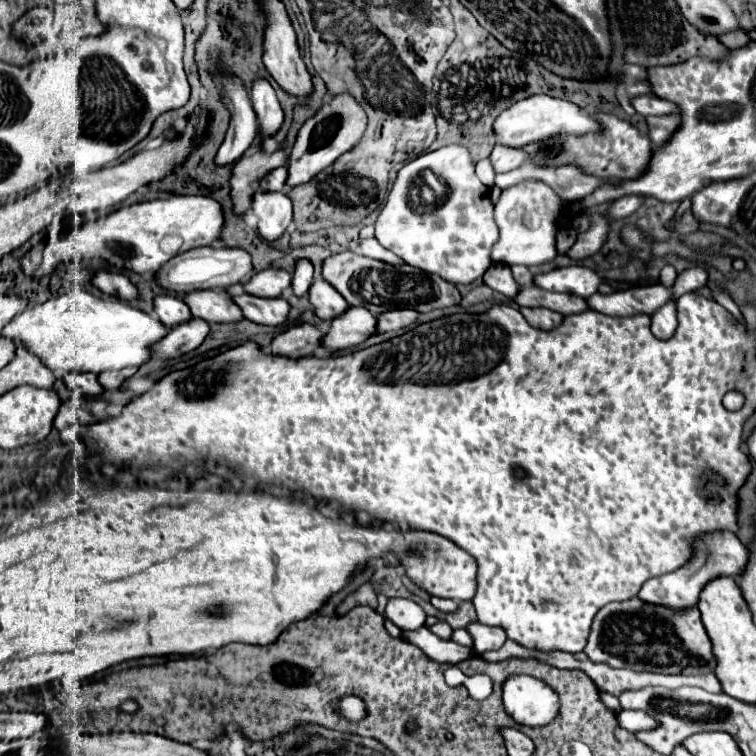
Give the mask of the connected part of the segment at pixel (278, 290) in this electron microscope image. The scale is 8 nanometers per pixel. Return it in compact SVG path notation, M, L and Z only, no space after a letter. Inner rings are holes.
M268 268L262 272L256 272L248 282L244 282L244 292L262 296L262 298L276 298L282 296L282 292L290 286L292 276L286 270Z

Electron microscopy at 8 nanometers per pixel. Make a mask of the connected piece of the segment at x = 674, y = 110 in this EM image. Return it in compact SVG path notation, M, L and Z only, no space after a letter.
M654 94L638 96L632 100L634 108L642 116L668 116L668 114L680 114L676 104L670 104L670 100L662 100Z

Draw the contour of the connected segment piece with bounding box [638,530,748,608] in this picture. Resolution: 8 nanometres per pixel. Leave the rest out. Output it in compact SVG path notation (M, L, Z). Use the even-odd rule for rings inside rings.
M730 530L706 532L702 536L696 536L692 558L682 568L678 568L670 574L650 578L648 582L644 582L638 596L650 604L686 608L686 606L692 606L698 602L698 594L706 582L710 582L712 578L718 578L718 576L738 576L738 572L744 568L746 560L748 560L748 552L746 552L744 544L736 538L734 532L730 532Z

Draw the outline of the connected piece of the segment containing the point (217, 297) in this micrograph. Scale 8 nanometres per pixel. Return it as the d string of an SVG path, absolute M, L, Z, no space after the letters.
M198 290L184 294L182 300L190 304L192 316L202 318L210 324L214 322L240 322L242 310L238 310L238 304L234 304L232 296L224 290Z

